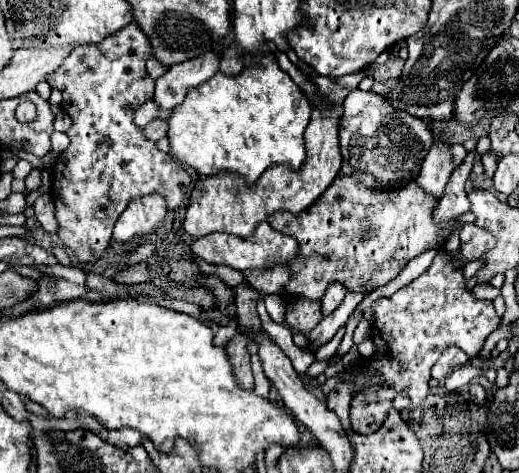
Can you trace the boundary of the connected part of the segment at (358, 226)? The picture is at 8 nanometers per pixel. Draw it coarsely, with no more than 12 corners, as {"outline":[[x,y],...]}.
{"outline":[[337,175],[269,225],[299,243],[291,297],[371,293],[459,219],[437,199]]}

